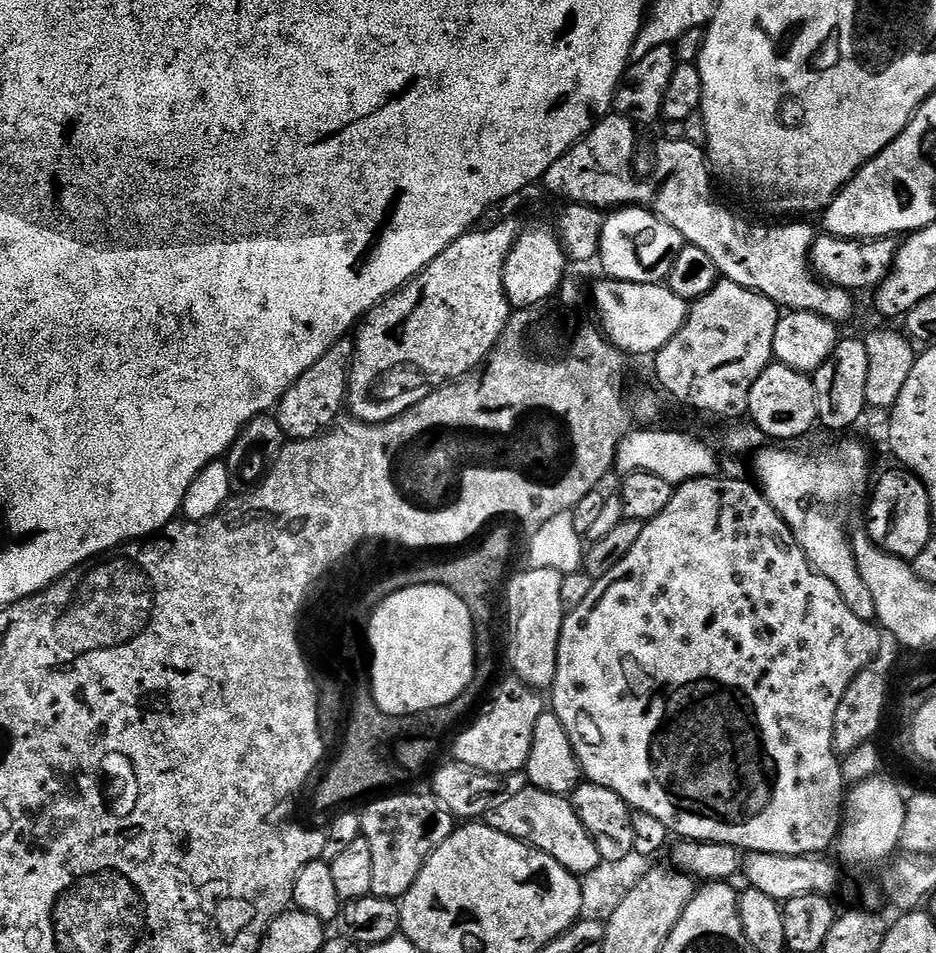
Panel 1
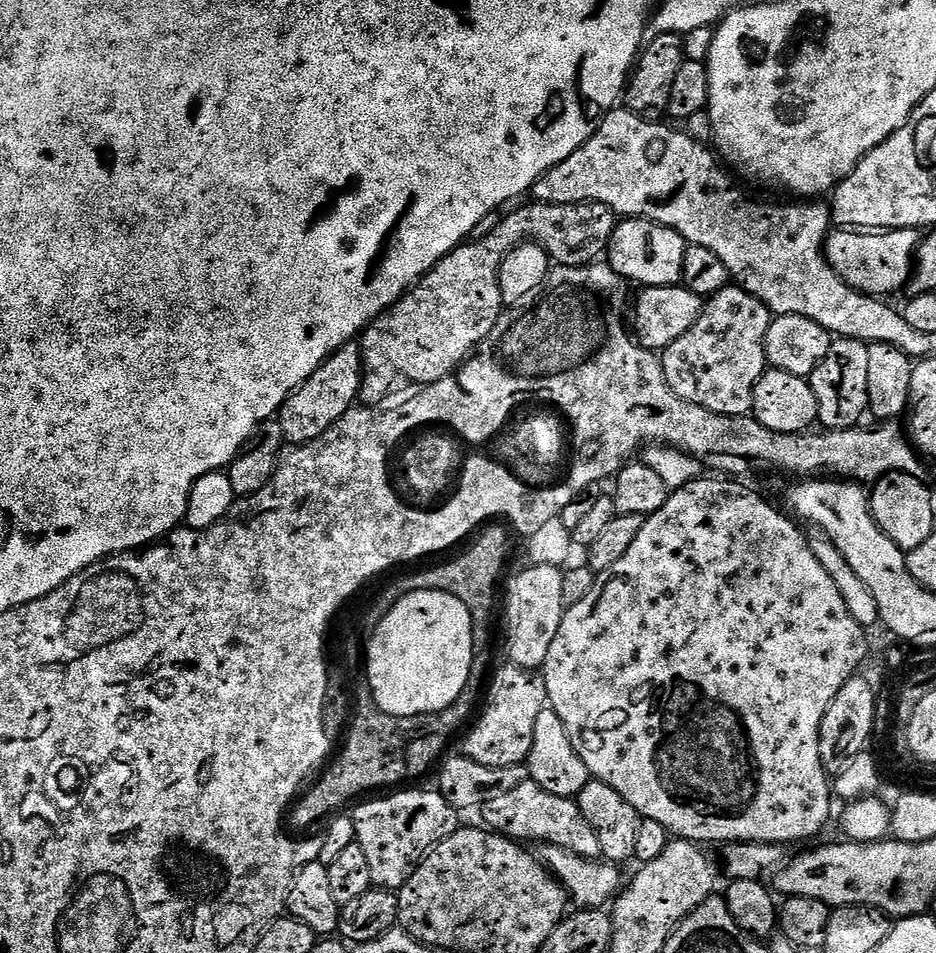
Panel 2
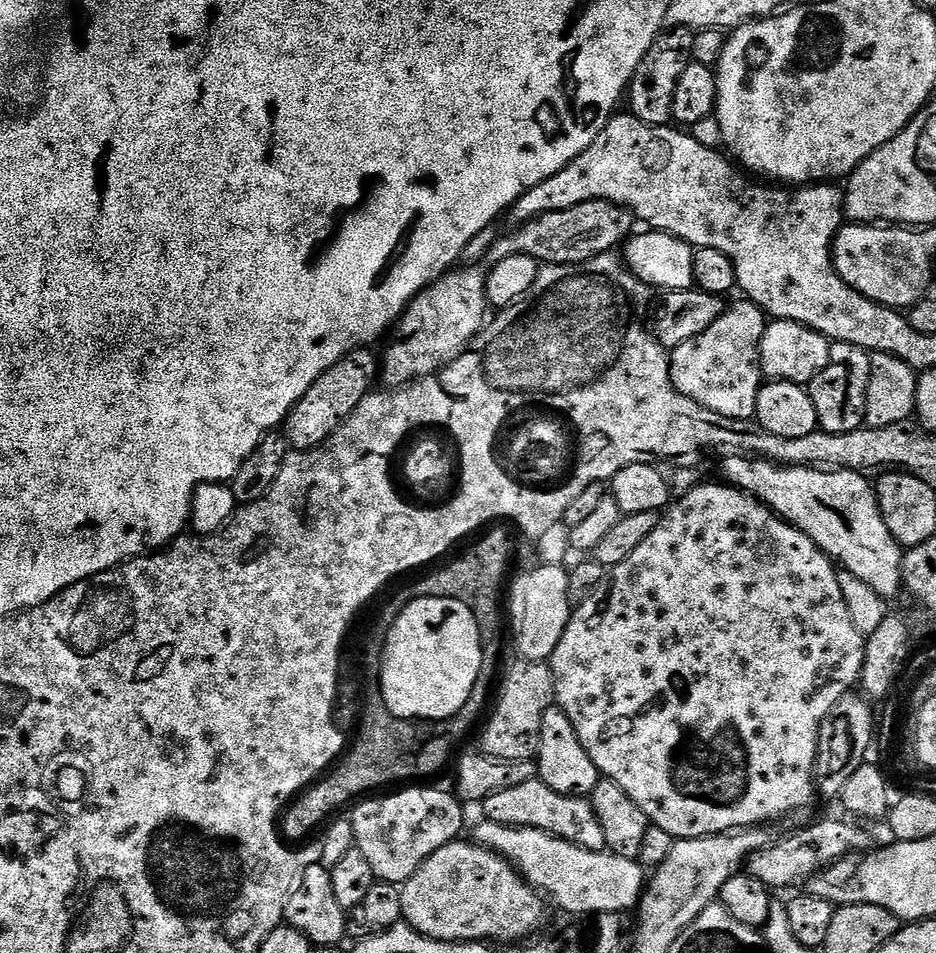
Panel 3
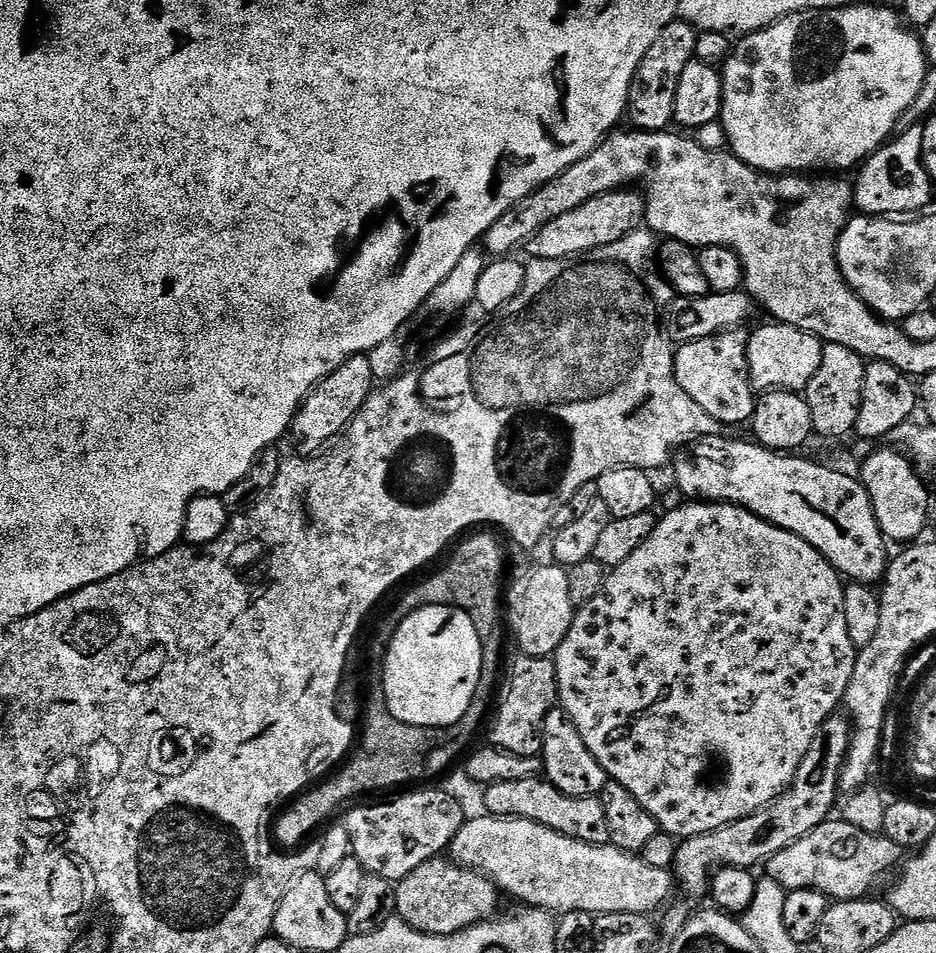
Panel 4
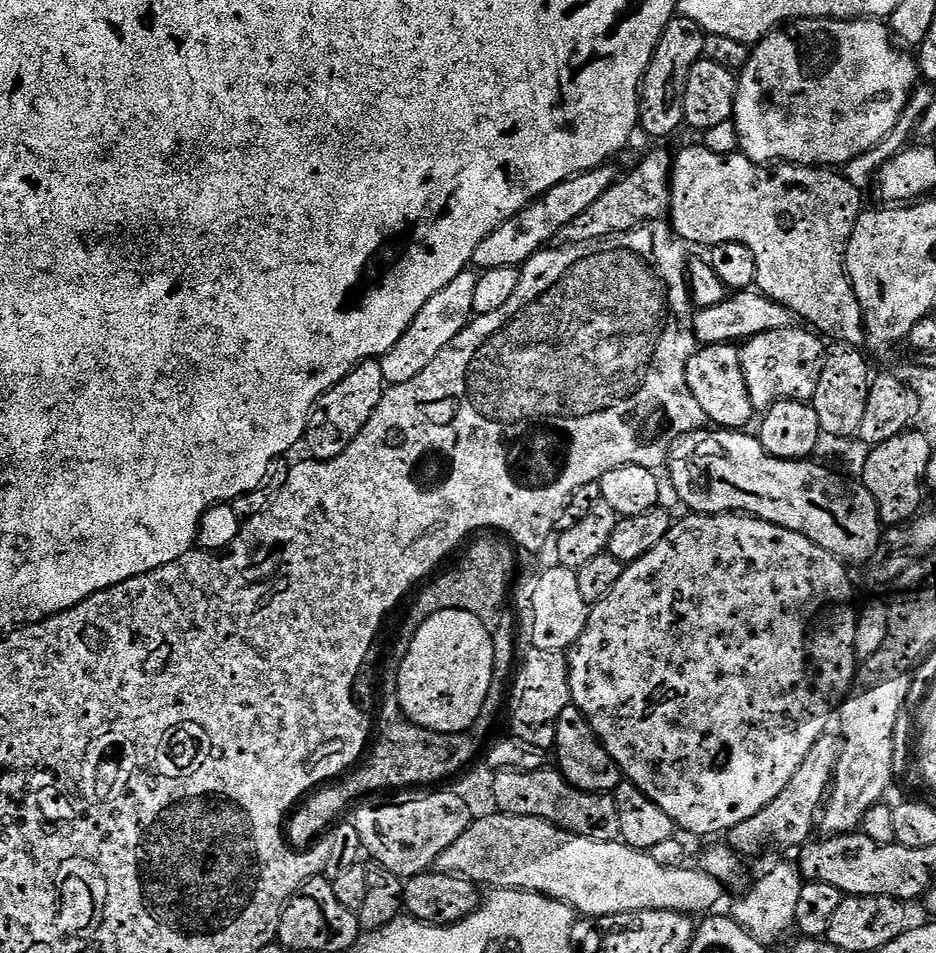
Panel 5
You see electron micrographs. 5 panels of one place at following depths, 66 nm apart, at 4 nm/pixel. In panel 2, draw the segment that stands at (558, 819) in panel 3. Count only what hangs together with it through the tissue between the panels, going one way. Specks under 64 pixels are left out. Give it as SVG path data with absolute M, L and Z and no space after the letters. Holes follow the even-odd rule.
M532 780L522 782L522 786L508 791L504 796L486 802L482 809L485 829L506 836L517 842L537 840L540 846L551 846L570 850L587 860L599 861L601 859L598 846L598 834L594 834L594 826L586 822L582 810L575 799L558 798L558 794L550 794L542 790Z

